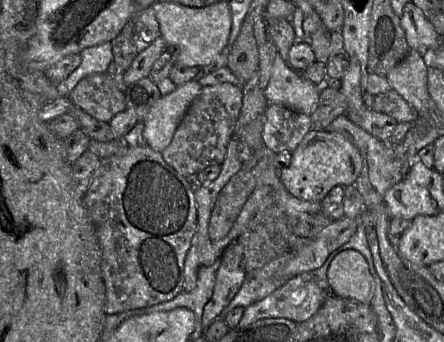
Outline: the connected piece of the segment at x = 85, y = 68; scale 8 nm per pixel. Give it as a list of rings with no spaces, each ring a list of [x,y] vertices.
[[[110,42],[85,48],[80,54],[81,62],[79,66],[64,81],[57,85],[61,96],[69,96],[77,83],[84,77],[107,73],[108,67],[113,61]]]

